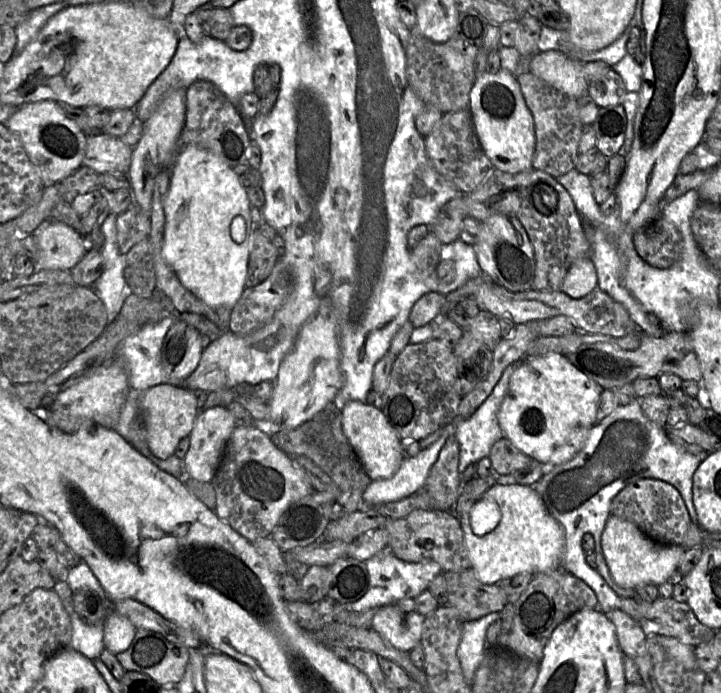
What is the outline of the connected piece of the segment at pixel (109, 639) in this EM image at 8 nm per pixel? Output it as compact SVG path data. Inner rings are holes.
M110 611L104 623L104 647L115 655L124 652L130 646L136 631L128 618Z

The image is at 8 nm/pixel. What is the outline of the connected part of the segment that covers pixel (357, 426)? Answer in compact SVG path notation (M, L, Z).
M354 400L345 404L341 414L344 434L371 480L392 477L404 459L401 454L402 439L390 425L383 412L367 402Z

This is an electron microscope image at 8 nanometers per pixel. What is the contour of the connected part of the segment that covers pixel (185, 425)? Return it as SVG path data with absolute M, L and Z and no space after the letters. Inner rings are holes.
M162 383L142 393L139 399L139 417L146 433L146 440L151 453L166 459L172 456L184 437L187 437L198 415L198 407L193 392L183 385Z

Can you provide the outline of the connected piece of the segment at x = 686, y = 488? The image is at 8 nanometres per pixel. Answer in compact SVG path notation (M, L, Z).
M634 399L628 405L619 405L608 417L606 417L603 421L596 423L596 425L591 429L588 434L588 437L581 448L581 450L568 462L563 463L561 465L555 466L552 471L545 474L533 487L537 491L537 493L541 496L548 512L550 515L561 525L563 529L563 537L564 537L564 552L562 555L560 568L564 569L565 571L571 573L572 575L578 577L579 579L583 580L596 594L598 600L598 609L600 609L603 613L607 613L609 611L620 609L621 607L621 600L617 598L616 592L607 584L607 582L602 578L602 576L597 572L596 569L591 568L587 561L586 561L586 553L582 548L582 538L584 534L590 533L593 535L594 540L597 541L598 544L601 544L601 538L603 531L606 526L607 519L611 515L611 503L613 498L627 485L631 484L632 482L643 479L643 478L651 478L657 479L664 482L669 483L670 485L674 486L679 493L681 494L684 503L687 507L689 512L689 516L692 522L698 524L697 513L693 503L693 476L697 468L699 467L702 461L693 454L690 454L683 450L682 448L678 447L674 444L668 437L665 427L660 427L656 423L652 422L648 419L645 414L643 413L640 405L640 399Z

